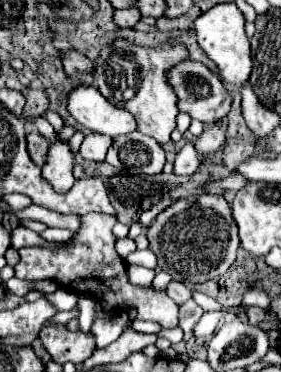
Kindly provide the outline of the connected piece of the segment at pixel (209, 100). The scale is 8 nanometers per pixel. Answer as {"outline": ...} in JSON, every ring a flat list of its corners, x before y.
{"outline":[[180,62,178,66,174,66,168,72,168,82,174,86,176,94,178,94,178,106,180,112,188,112,192,118,200,120,202,124,214,124,220,120,226,120,228,112,230,112,230,104,232,104,232,96,226,90,226,86,220,82,220,78,210,72,204,64,200,62]]}

